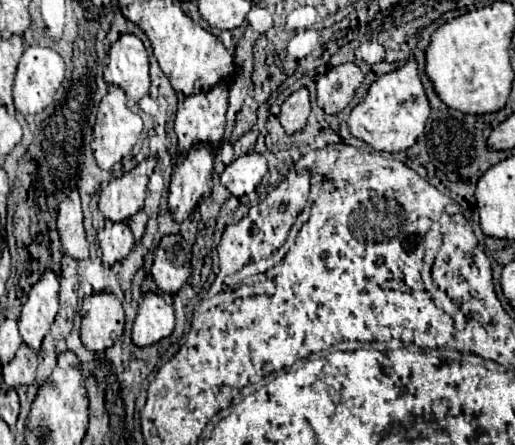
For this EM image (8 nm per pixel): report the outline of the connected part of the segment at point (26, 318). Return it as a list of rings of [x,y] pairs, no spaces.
[[[44,272],[28,292],[28,300],[18,318],[18,328],[24,344],[32,350],[40,348],[42,338],[54,322],[58,312],[58,288],[58,276],[54,272]]]

